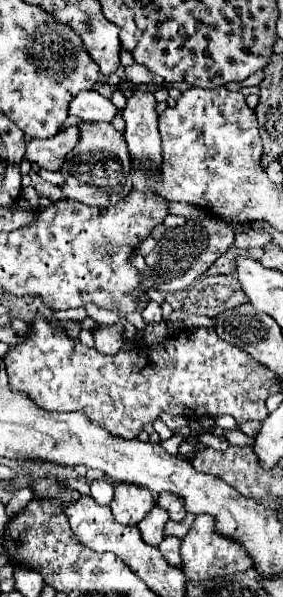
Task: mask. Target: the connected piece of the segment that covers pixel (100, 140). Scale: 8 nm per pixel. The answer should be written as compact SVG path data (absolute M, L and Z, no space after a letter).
M81 123L79 131L81 131L81 139L75 145L75 149L67 155L67 161L63 163L63 169L61 169L61 175L65 177L65 185L61 189L67 195L67 199L71 199L71 201L79 201L79 203L93 205L93 207L111 207L117 201L121 201L127 193L133 191L131 155L127 151L123 135L119 131L115 131L111 123Z

